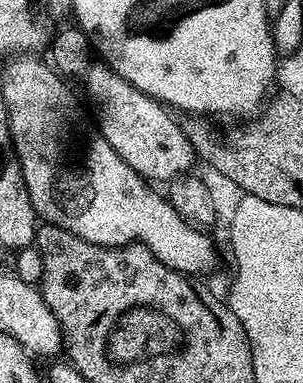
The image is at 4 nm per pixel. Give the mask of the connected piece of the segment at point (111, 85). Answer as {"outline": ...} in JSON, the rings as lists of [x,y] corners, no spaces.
{"outline":[[[104,62],[90,63],[83,75],[85,92],[97,115],[96,131],[144,180],[172,182],[195,164],[195,153],[178,117],[160,100],[143,94]]]}

